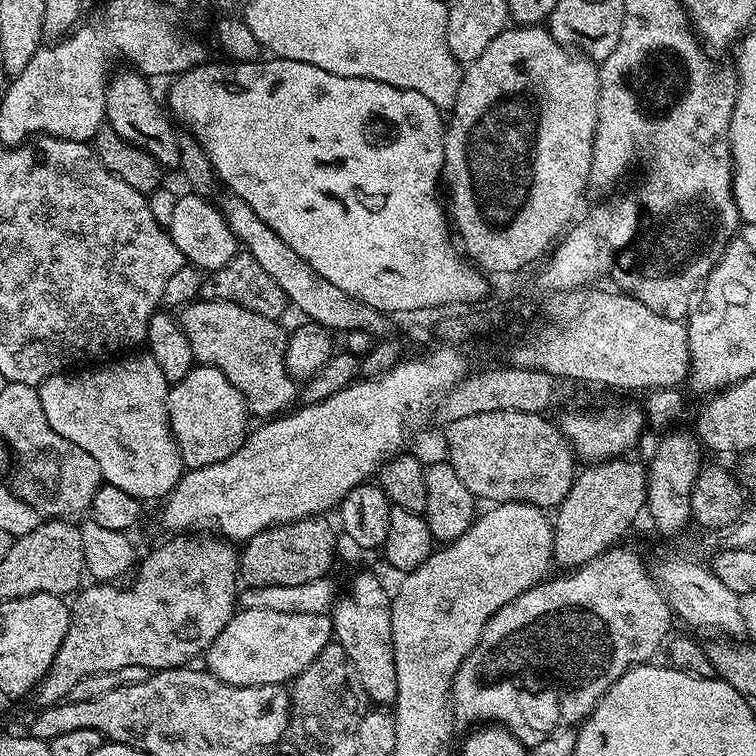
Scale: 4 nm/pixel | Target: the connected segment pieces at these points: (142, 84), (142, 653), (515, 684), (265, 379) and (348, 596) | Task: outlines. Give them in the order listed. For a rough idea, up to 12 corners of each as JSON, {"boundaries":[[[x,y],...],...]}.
{"boundaries":[[[136,70],[111,77],[107,127],[161,169],[180,163],[177,129]],[[176,534],[85,587],[40,708],[90,674],[182,668],[238,608],[238,552]],[[609,546],[488,619],[450,707],[535,746],[673,631]],[[234,302],[178,316],[253,417],[293,407],[288,332]],[[360,572],[330,612],[368,699],[398,690],[392,596]]]}

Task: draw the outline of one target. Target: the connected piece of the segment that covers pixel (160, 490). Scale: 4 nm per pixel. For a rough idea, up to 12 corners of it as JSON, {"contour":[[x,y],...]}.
{"contour":[[152,356],[38,386],[46,422],[141,502],[186,471]]}

